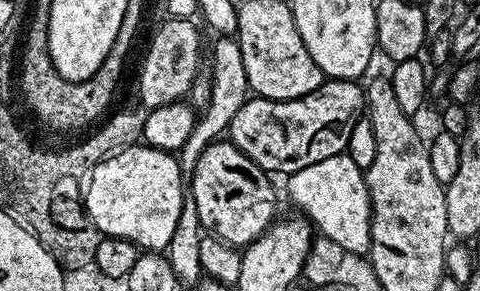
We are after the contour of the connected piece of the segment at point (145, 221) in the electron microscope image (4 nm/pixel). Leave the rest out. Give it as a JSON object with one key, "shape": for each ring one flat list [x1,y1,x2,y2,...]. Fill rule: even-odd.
{"shape":[[133,145,119,151,117,155,105,157,90,172,88,192,83,192,82,204,101,236,128,239,141,249,167,248,172,236,181,226,179,223,180,214,184,211,184,199,186,203,186,179,180,176,180,163,176,158,170,151,159,151,156,147,147,145]]}

